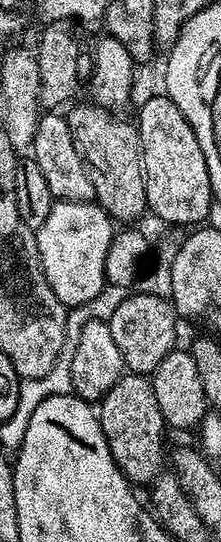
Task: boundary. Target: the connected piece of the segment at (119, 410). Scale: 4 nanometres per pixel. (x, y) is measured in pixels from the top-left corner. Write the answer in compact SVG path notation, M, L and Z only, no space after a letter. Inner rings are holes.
M122 373L121 379L105 393L99 402L99 417L103 436L111 448L111 456L130 484L151 484L163 472L167 462L167 450L161 437L167 433L165 417L159 412L159 400L155 400L153 383L146 375Z

